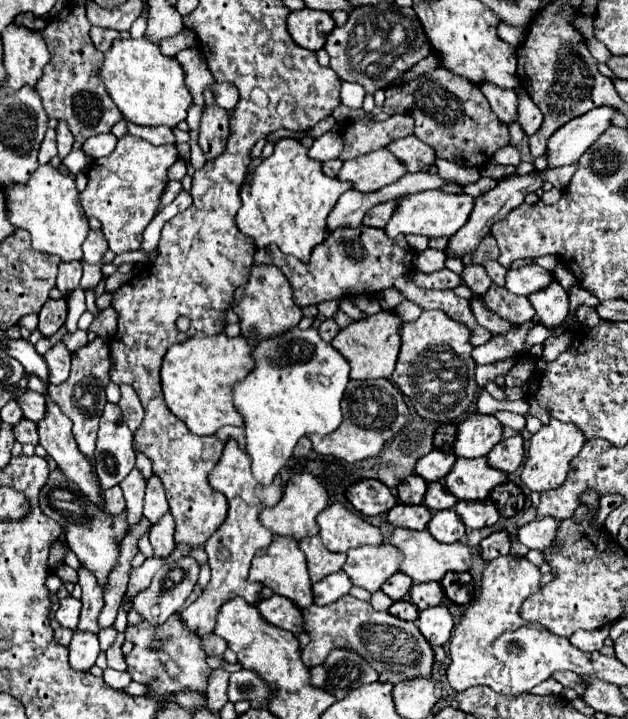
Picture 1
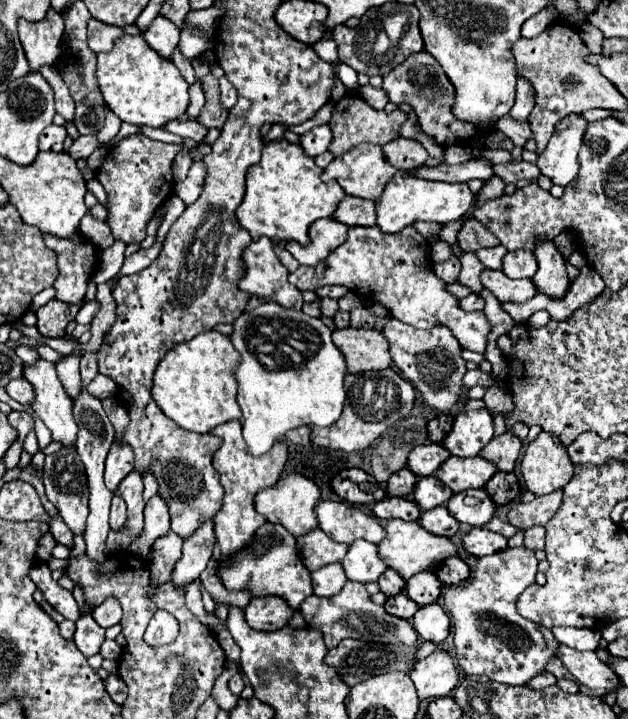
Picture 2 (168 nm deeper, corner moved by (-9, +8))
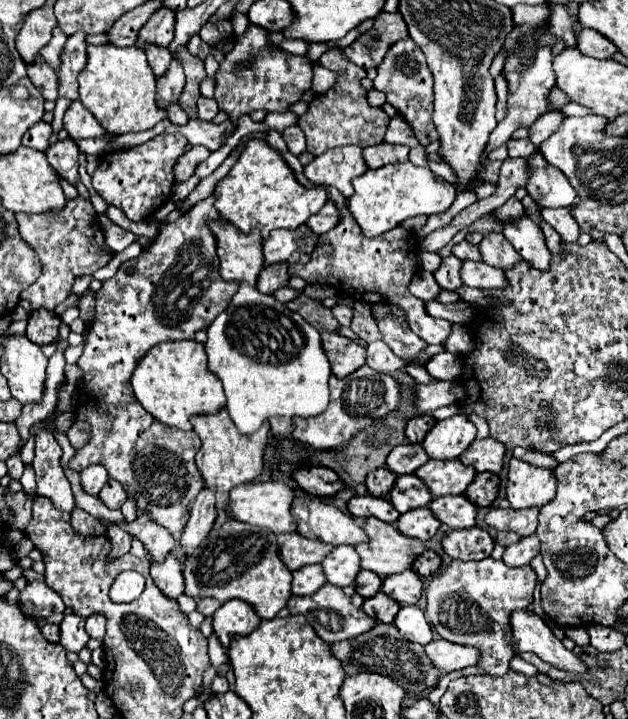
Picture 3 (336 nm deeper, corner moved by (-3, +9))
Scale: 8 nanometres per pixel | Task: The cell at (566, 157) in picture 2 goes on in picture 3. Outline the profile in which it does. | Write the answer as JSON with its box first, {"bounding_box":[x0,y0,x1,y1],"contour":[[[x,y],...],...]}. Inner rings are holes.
{"bounding_box":[526,153,578,209],"contour":[[[542,153],[534,155],[534,159],[528,159],[528,163],[530,163],[530,183],[526,185],[526,191],[540,209],[574,207],[574,203],[578,203],[574,187],[570,187],[562,171],[546,163]]]}

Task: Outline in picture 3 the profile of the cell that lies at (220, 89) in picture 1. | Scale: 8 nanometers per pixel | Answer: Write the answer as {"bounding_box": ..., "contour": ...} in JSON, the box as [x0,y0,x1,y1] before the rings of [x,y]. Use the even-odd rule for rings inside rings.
{"bounding_box":[196,97,220,121],"contour":[[[200,97],[196,101],[196,107],[198,107],[198,119],[202,119],[202,121],[212,121],[216,117],[216,113],[220,111],[218,105],[214,103],[214,99],[206,99],[206,97]]]}

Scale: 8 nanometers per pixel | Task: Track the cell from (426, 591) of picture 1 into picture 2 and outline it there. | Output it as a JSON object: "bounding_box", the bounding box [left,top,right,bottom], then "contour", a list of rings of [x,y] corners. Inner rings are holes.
{"bounding_box":[406,572,442,606],"contour":[[[420,572],[406,582],[406,594],[418,606],[426,606],[426,604],[432,604],[440,598],[442,582],[438,580],[438,576],[434,572]]]}

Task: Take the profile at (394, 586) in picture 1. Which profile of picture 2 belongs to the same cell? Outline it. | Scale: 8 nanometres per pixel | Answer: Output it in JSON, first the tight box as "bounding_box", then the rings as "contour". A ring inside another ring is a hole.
{"bounding_box":[378,568,406,596],"contour":[[[388,568],[388,570],[380,576],[380,580],[378,580],[378,586],[380,586],[380,590],[382,590],[386,596],[396,596],[396,594],[400,594],[400,592],[404,590],[404,584],[406,584],[406,580],[402,580],[402,578],[396,574],[396,570],[392,570],[392,568]]]}

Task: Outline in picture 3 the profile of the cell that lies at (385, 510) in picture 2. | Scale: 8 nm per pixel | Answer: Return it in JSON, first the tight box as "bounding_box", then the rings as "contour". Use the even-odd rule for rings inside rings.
{"bounding_box":[348,495,398,523],"contour":[[[354,495],[348,501],[348,511],[354,517],[378,517],[382,521],[390,521],[394,523],[398,519],[398,511],[394,511],[394,507],[390,507],[388,499],[382,497],[372,497],[372,495]]]}

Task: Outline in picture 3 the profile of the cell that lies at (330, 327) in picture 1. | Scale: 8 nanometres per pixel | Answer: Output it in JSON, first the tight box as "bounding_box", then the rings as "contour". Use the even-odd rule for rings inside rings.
{"bounding_box":[332,305,352,327],"contour":[[[336,305],[332,309],[332,313],[334,313],[334,317],[338,319],[338,323],[342,327],[348,327],[350,325],[350,321],[352,321],[352,307],[348,307],[348,305]]]}

